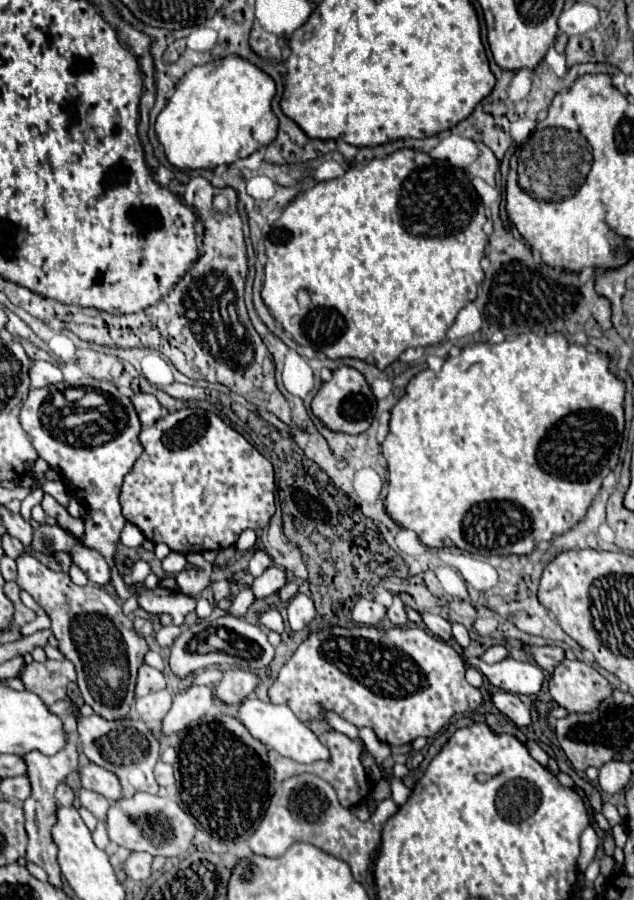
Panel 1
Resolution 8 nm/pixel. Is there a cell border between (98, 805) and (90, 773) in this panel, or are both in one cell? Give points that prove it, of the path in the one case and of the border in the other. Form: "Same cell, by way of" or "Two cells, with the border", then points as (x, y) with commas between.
Two cells, with the border (82, 787), (86, 788), (86, 790), (92, 790), (92, 792), (97, 792), (98, 794), (105, 796), (109, 801), (111, 801), (111, 803)

